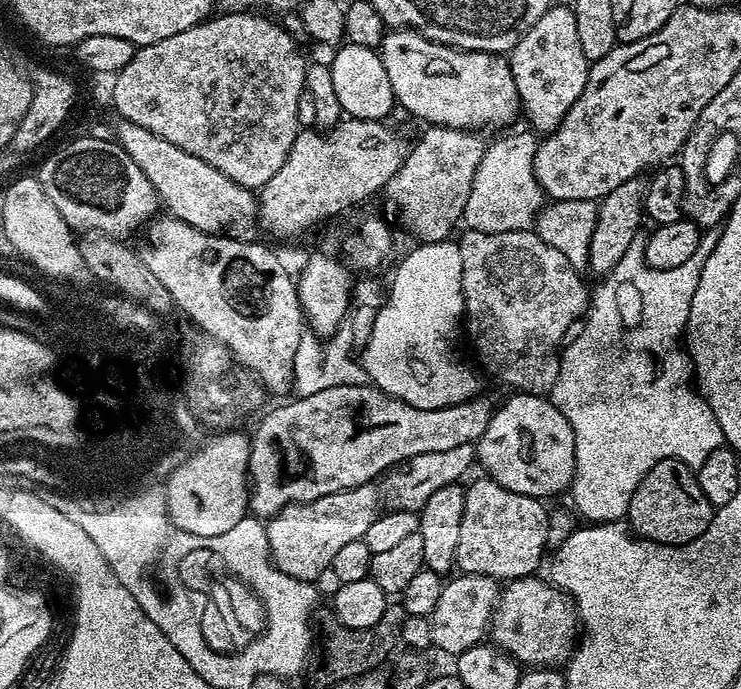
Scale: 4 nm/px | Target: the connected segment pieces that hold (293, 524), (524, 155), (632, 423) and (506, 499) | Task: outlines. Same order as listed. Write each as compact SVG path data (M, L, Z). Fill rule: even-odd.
M375 483L360 484L356 488L349 488L347 492L326 494L313 500L311 504L288 504L277 516L271 517L265 527L272 563L278 570L299 580L319 581L319 576L331 569L334 554L338 554L338 549L346 546L346 542L363 540L366 530L370 530L370 522L374 522L374 518L380 515L381 511L382 496Z
M531 131L528 132L504 136L485 147L464 207L463 223L469 231L516 232L525 231L533 225L543 207L544 195L533 174L533 156L538 140Z
M633 246L626 250L625 256L612 267L612 271L603 277L604 285L597 292L595 289L590 300L590 311L583 321L584 329L580 333L577 331L563 345L559 353L560 369L550 393L552 405L566 418L566 422L570 422L570 430L574 430L574 454L580 452L580 460L652 460L652 456L663 456L665 460L677 460L679 456L684 456L682 462L699 466L702 462L706 462L706 458L710 458L714 450L725 447L722 426L718 426L718 418L714 418L714 410L710 410L708 403L694 387L694 369L682 343L690 318L690 302L694 302L694 290L698 290L698 278L702 274L702 266L706 258L710 258L711 253L711 247L702 246L694 250L692 257L682 262L682 266L674 270L658 270L651 268L644 260L643 247Z
M483 478L470 483L464 490L464 513L462 514L462 530L458 534L458 550L456 551L456 568L464 574L489 576L497 582L517 580L520 576L531 576L537 571L540 559L544 556L544 548L548 543L549 509L544 509L539 499L526 494L514 494L514 490L506 490L491 478Z

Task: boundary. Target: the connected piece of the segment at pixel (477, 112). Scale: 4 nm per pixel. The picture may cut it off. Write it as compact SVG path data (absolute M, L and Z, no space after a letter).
M392 30L385 35L382 45L382 55L384 65L386 66L386 74L390 74L390 86L396 95L397 105L402 109L405 108L412 116L417 116L420 120L428 120L429 125L439 126L442 128L463 128L465 130L484 130L480 128L500 128L503 124L508 124L517 115L521 115L520 95L514 86L514 74L512 67L508 64L508 56L497 54L495 52L468 52L465 48L451 48L445 44L436 44L432 40L428 40L424 36L419 36L417 32L411 30Z

